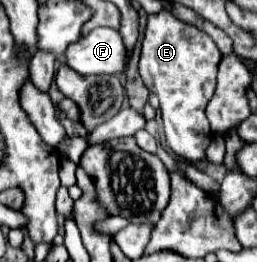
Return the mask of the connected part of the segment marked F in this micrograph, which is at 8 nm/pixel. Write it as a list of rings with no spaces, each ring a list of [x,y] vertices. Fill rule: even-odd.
[[[96,27],[86,37],[70,45],[64,57],[80,75],[114,75],[124,71],[128,51],[116,29]]]

